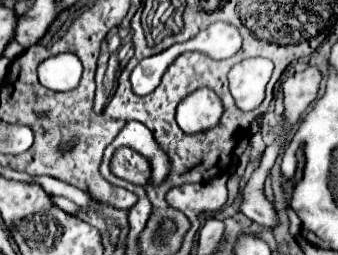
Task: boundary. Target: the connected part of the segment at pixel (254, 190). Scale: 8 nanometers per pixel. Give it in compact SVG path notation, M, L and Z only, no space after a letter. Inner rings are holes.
M278 144L266 148L260 166L256 168L248 186L242 192L242 206L240 206L240 210L250 220L254 220L262 226L268 226L268 228L274 228L278 224L278 214L276 214L274 206L264 198L264 178L266 178L266 172L272 168L278 152L280 152Z

